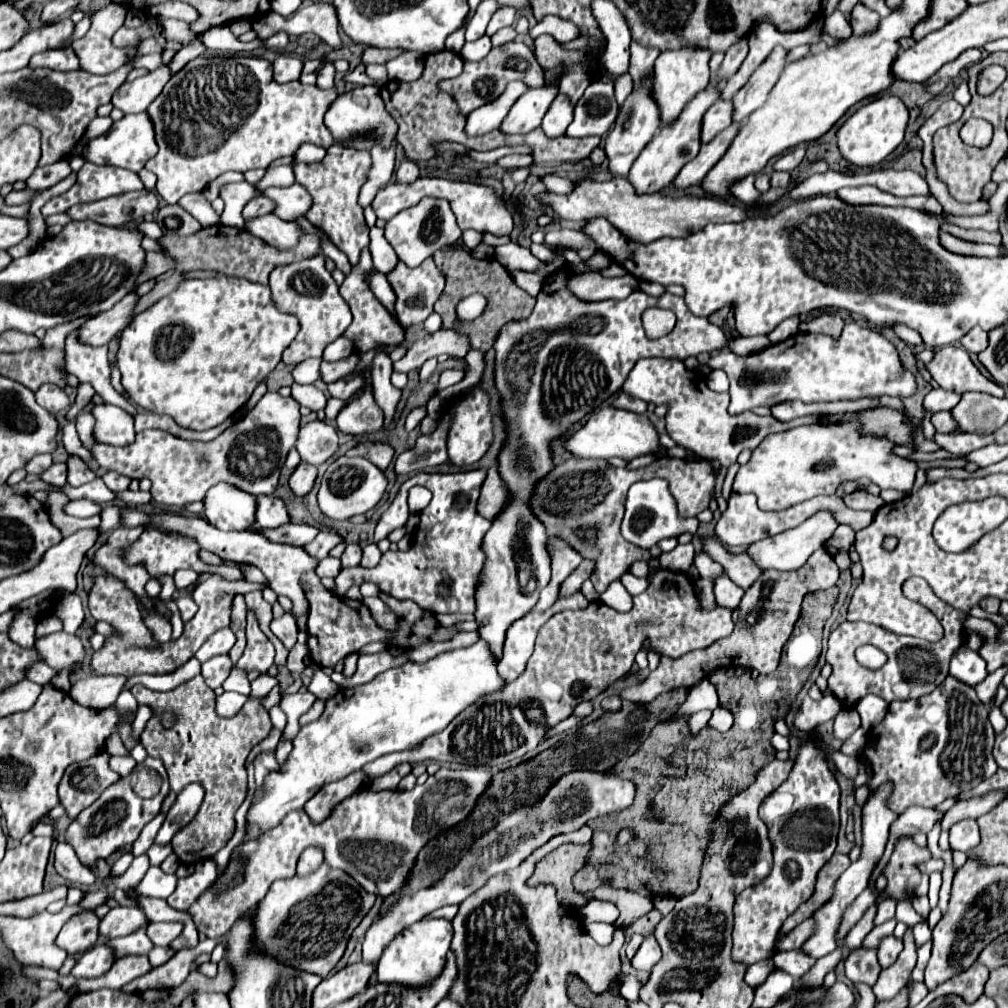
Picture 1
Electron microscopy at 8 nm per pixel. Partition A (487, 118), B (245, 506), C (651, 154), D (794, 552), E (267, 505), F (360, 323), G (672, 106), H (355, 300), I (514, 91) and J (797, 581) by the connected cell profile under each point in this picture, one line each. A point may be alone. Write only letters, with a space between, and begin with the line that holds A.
A I
B
C
D
E
F H
G
J

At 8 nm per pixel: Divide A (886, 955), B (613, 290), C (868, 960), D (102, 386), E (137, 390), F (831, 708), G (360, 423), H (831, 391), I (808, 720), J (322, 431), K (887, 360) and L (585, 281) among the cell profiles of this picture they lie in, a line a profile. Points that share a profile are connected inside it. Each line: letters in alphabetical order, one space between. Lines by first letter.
A
B L
C
D
E
F I
G
H K
J

